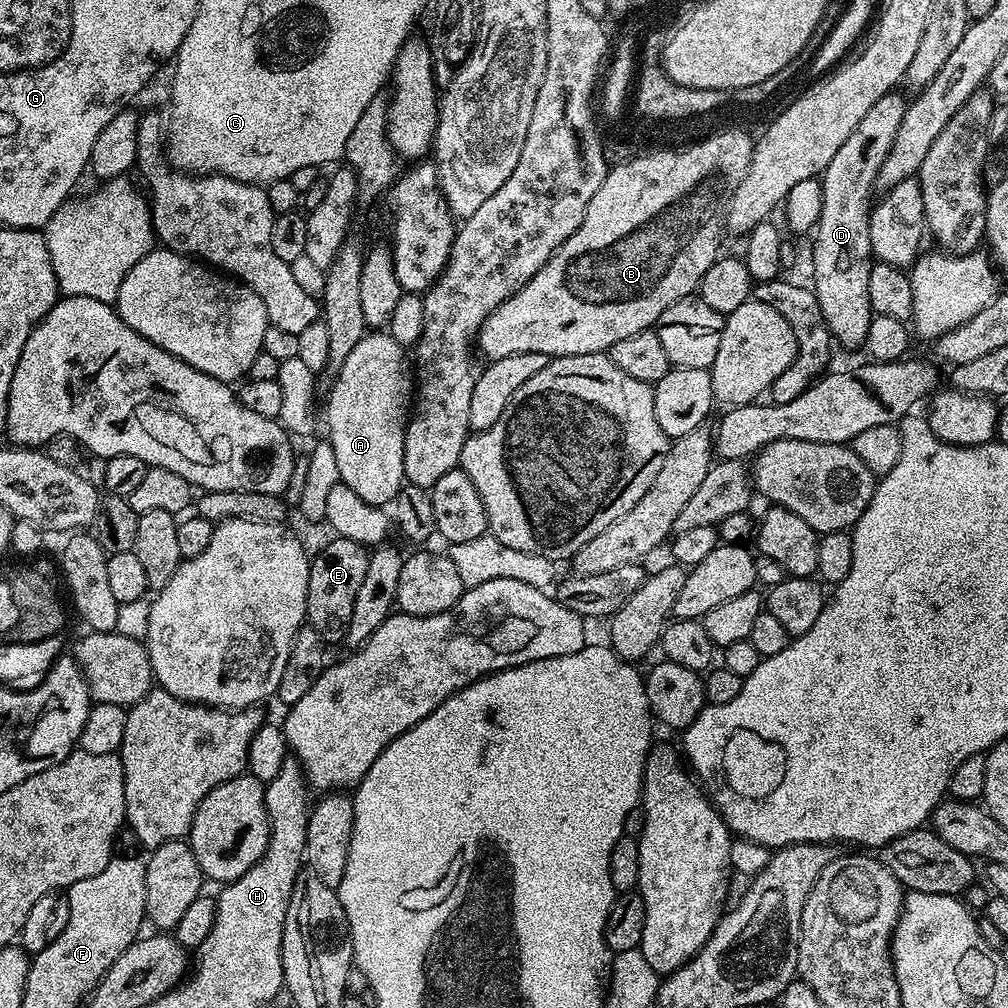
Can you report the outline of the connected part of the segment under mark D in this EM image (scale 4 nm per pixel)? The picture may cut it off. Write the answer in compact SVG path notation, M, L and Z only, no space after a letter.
M899 91L887 92L866 114L862 122L854 126L854 134L842 142L842 147L834 158L830 158L830 166L819 177L822 194L822 210L814 229L812 240L812 280L818 298L818 306L822 306L822 314L826 318L826 326L832 331L832 339L837 345L845 344L848 348L859 349L866 338L866 330L870 330L873 318L870 306L870 270L874 263L870 246L870 226L868 217L874 203L876 179L882 170L882 162L886 162L886 154L890 154L890 146L894 146L894 136L898 134L898 126L902 126L906 100L899 96Z

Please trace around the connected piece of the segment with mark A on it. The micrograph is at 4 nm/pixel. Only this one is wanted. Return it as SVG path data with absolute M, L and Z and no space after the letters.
M372 330L362 342L350 350L346 362L335 373L332 389L328 392L328 434L338 464L339 483L350 486L358 498L367 504L388 506L404 487L404 429L408 427L410 409L414 403L414 368L409 353L384 330Z

